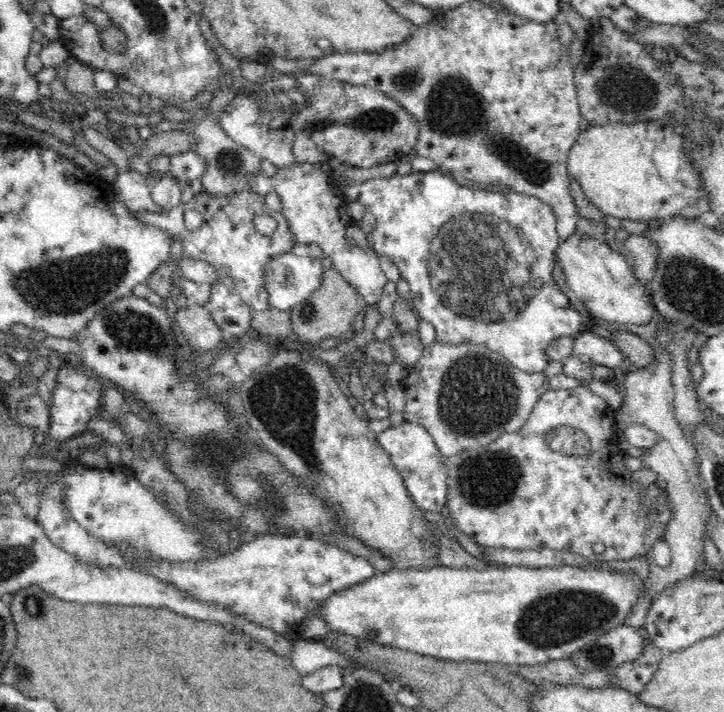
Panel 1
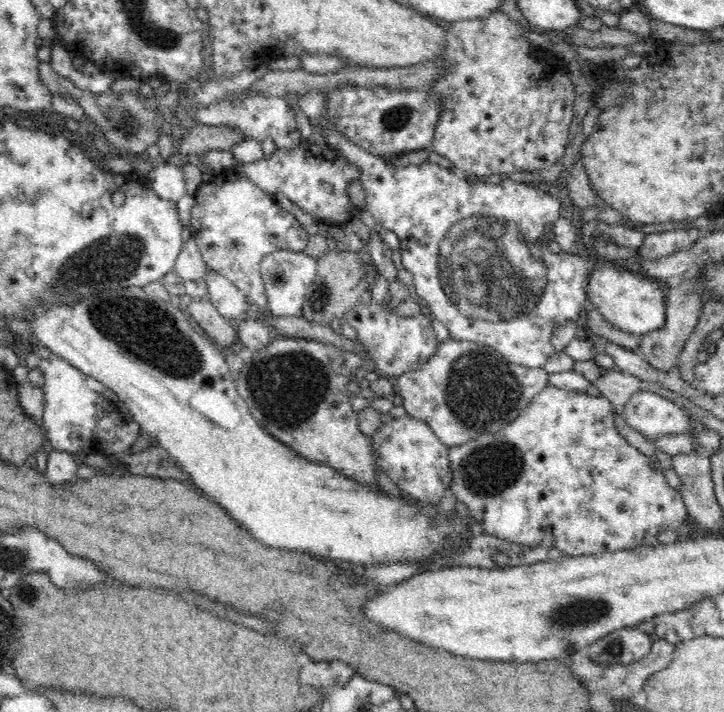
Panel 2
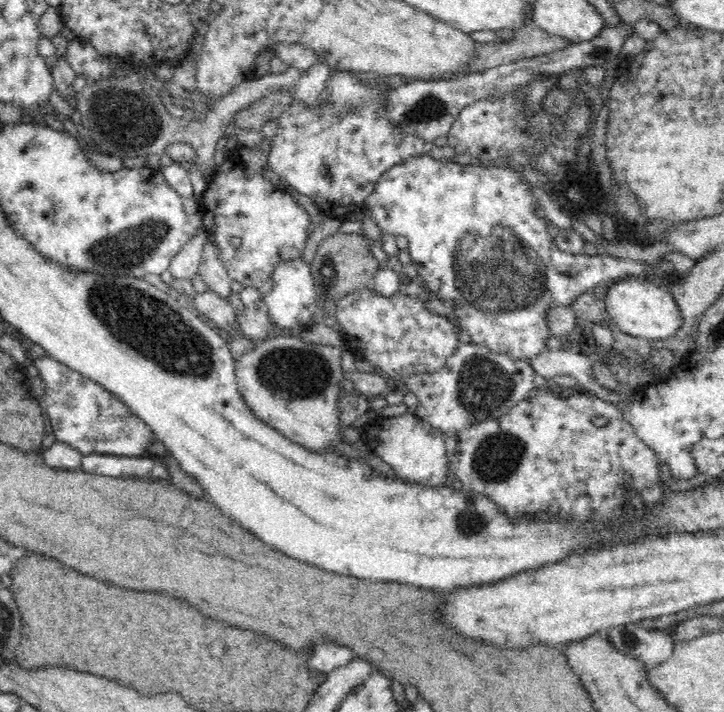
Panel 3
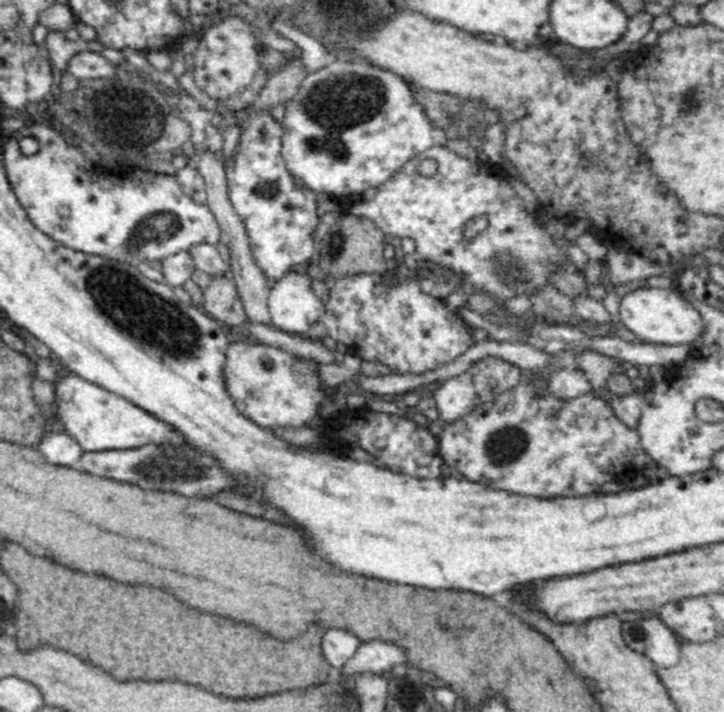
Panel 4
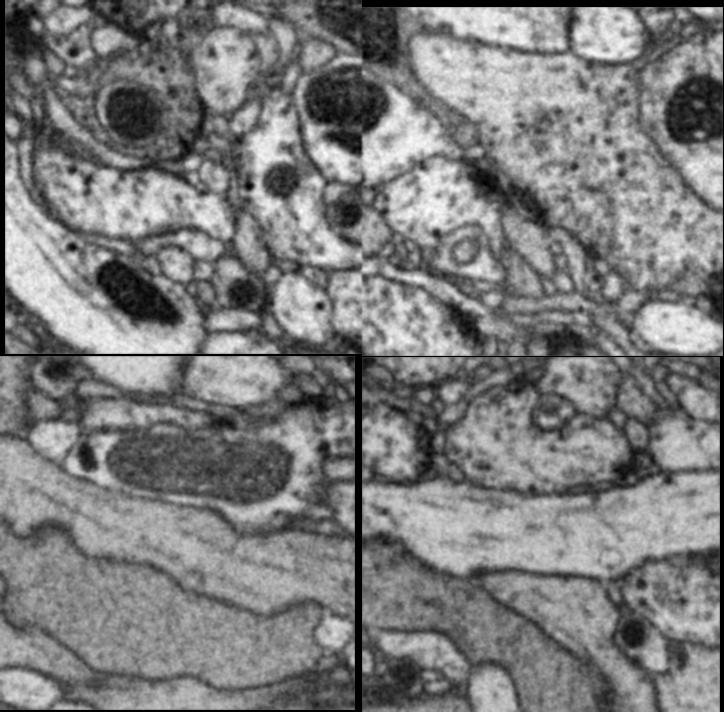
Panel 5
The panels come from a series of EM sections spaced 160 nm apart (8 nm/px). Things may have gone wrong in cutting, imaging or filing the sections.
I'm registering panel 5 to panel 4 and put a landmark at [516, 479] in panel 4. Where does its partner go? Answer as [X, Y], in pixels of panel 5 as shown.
[511, 480]

